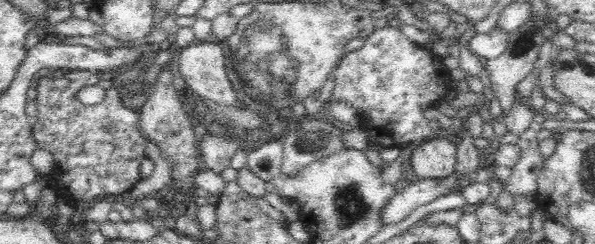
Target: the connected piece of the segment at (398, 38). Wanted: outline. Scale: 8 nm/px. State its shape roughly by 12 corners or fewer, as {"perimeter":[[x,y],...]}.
{"perimeter":[[397,27],[343,57],[330,104],[370,115],[368,142],[434,136],[421,107],[450,70]]}

